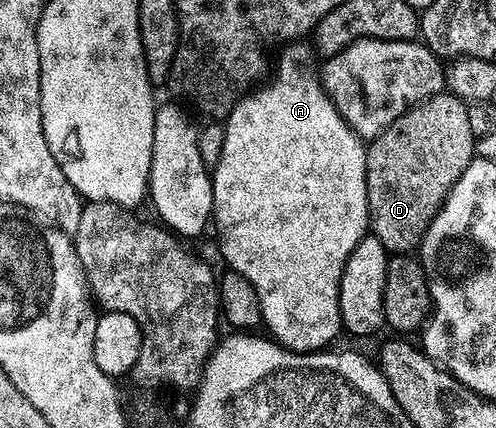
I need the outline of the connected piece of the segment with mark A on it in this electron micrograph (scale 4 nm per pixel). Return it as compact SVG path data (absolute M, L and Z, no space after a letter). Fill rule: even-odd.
M281 58L277 62L277 75L273 78L273 83L270 86L262 85L260 88L254 89L252 92L245 95L244 98L238 98L233 103L233 111L230 112L223 122L223 129L225 131L225 141L223 142L223 152L219 156L219 164L211 172L213 180L213 217L212 221L217 222L217 238L221 241L221 254L225 257L225 262L230 271L238 273L239 276L246 277L251 282L251 286L255 288L258 293L259 304L261 305L261 321L264 328L269 330L268 333L272 335L276 341L280 342L282 346L286 346L288 350L296 350L298 352L320 352L330 345L329 342L338 337L342 333L343 327L341 325L341 313L339 312L339 284L343 276L343 268L347 264L347 260L351 256L351 252L355 252L355 244L359 244L361 238L366 237L369 230L369 205L367 204L367 176L365 175L365 151L367 149L366 143L357 137L357 133L348 126L343 120L343 116L335 108L333 101L329 99L329 95L325 93L325 88L321 84L318 71L313 71L313 66L309 62L304 62L301 58Z

